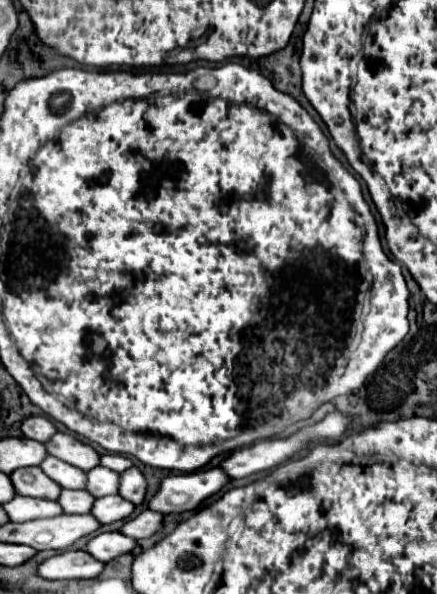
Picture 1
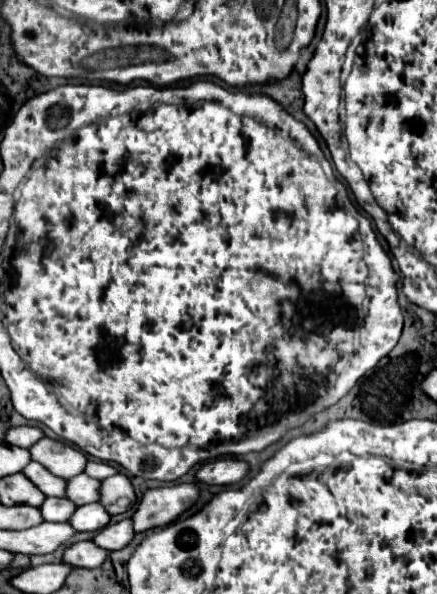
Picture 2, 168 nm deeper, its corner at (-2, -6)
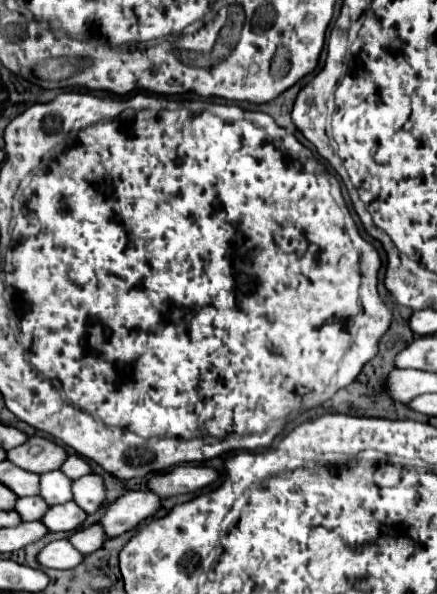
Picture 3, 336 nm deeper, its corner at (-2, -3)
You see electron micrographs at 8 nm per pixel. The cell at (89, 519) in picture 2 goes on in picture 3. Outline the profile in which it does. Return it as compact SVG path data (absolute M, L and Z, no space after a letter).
M69 501L69 503L55 505L53 509L49 509L41 521L51 531L73 531L77 529L73 525L81 525L85 519L87 519L87 513L81 507L77 507L75 501Z

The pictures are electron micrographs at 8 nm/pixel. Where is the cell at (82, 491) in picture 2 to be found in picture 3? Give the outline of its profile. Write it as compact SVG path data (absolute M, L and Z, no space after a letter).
M51 471L41 475L41 497L49 505L61 505L73 499L73 489L71 489L71 479L65 477L61 471Z

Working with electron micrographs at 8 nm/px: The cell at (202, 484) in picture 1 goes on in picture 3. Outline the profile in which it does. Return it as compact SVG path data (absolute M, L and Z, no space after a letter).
M129 491L109 505L101 525L105 527L107 537L117 537L125 531L135 529L145 519L153 517L161 507L163 497L157 497L153 491Z

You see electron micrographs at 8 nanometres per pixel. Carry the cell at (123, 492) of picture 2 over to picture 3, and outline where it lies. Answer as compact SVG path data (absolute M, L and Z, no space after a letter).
M91 473L77 481L73 481L73 501L87 513L95 513L101 509L107 499L107 489L103 477Z

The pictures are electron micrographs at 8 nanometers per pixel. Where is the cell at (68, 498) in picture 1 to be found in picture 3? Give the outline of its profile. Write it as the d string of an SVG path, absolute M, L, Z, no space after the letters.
M21 497L15 505L15 511L21 515L23 521L35 521L41 519L45 515L45 509L49 509L49 505L45 505L45 501L41 501L41 497Z

